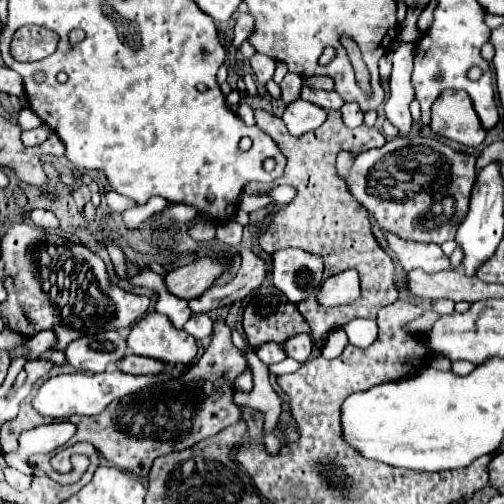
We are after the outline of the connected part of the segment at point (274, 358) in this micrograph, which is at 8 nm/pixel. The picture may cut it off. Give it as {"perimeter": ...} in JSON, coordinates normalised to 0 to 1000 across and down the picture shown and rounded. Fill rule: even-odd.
{"perimeter":[[[534,677],[534,681],[518,685],[518,688],[510,692],[510,704],[514,704],[514,712],[518,712],[522,720],[530,720],[530,724],[554,720],[554,716],[562,716],[562,712],[569,708],[569,704],[565,704],[565,696],[562,696],[562,685],[542,681],[542,677]]]}

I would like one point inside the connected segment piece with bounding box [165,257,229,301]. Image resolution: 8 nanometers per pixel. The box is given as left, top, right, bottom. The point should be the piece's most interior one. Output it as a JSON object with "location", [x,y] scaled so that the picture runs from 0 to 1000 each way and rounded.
{"location":[377,558]}

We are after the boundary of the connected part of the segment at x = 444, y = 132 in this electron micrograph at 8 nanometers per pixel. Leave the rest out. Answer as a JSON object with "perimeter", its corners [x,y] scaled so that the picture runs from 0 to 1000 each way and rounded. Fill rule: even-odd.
{"perimeter":[[[883,177],[855,212],[855,260],[927,292],[950,292],[962,256],[923,181]]]}

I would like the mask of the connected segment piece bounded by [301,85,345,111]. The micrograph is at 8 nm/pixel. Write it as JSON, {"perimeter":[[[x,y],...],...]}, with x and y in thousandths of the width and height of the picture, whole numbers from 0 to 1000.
{"perimeter":[[[609,169],[597,173],[597,196],[609,196],[633,212],[641,212],[645,220],[673,220],[681,212],[681,196],[669,181],[641,181],[641,177],[617,177]]]}

